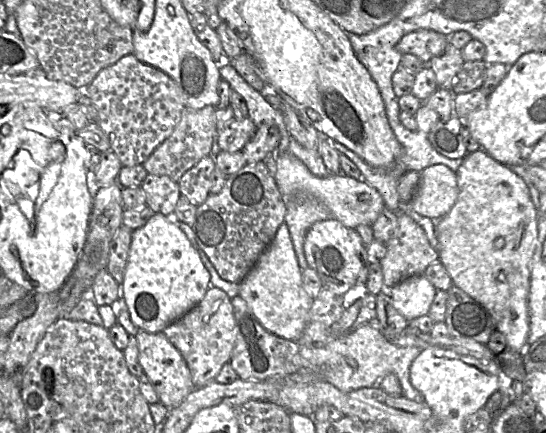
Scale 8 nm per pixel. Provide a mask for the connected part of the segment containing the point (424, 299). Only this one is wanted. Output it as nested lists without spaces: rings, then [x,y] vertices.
[[[412,275],[390,289],[390,301],[408,321],[428,314],[437,289],[424,275]]]

